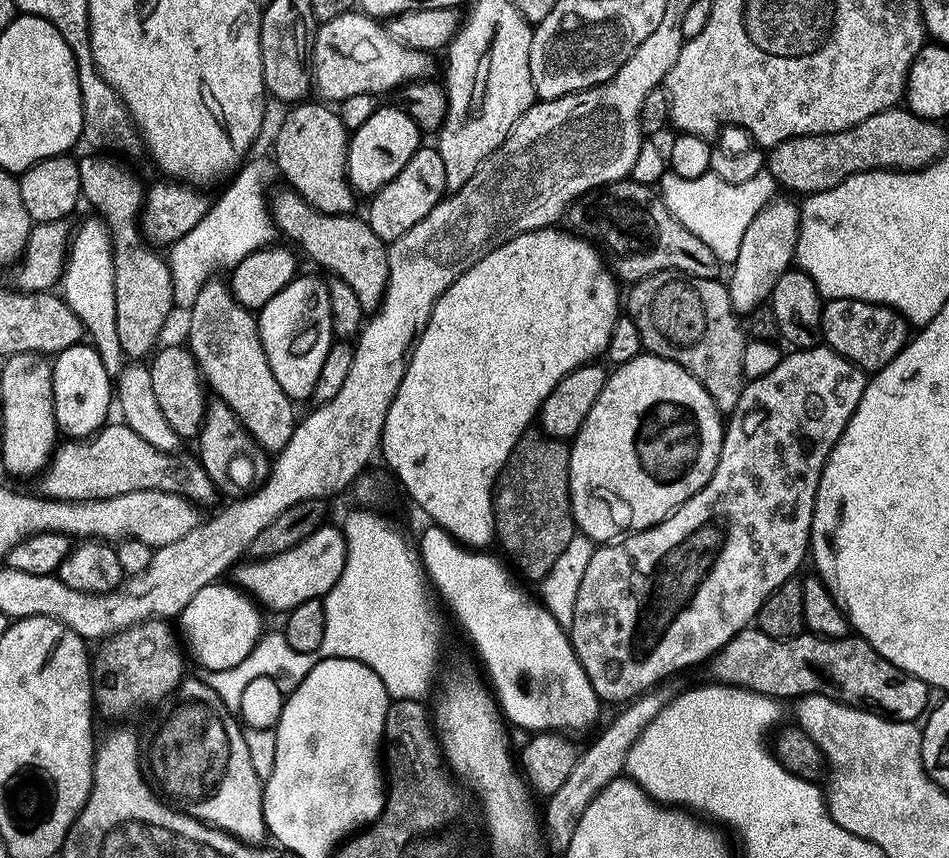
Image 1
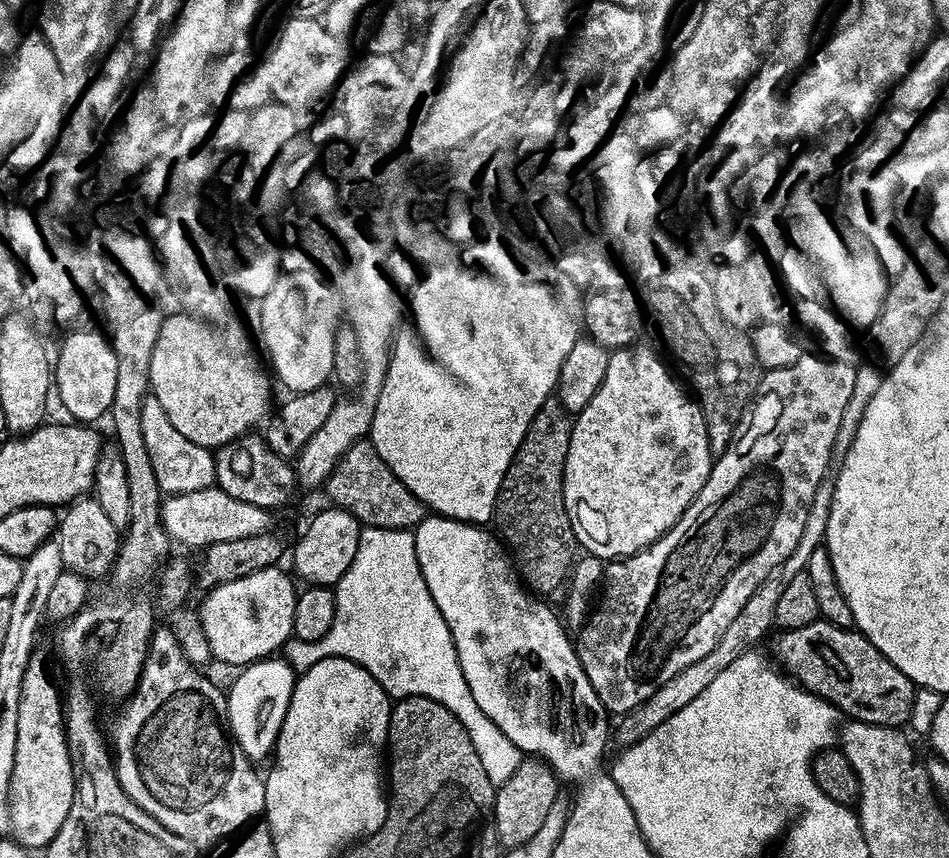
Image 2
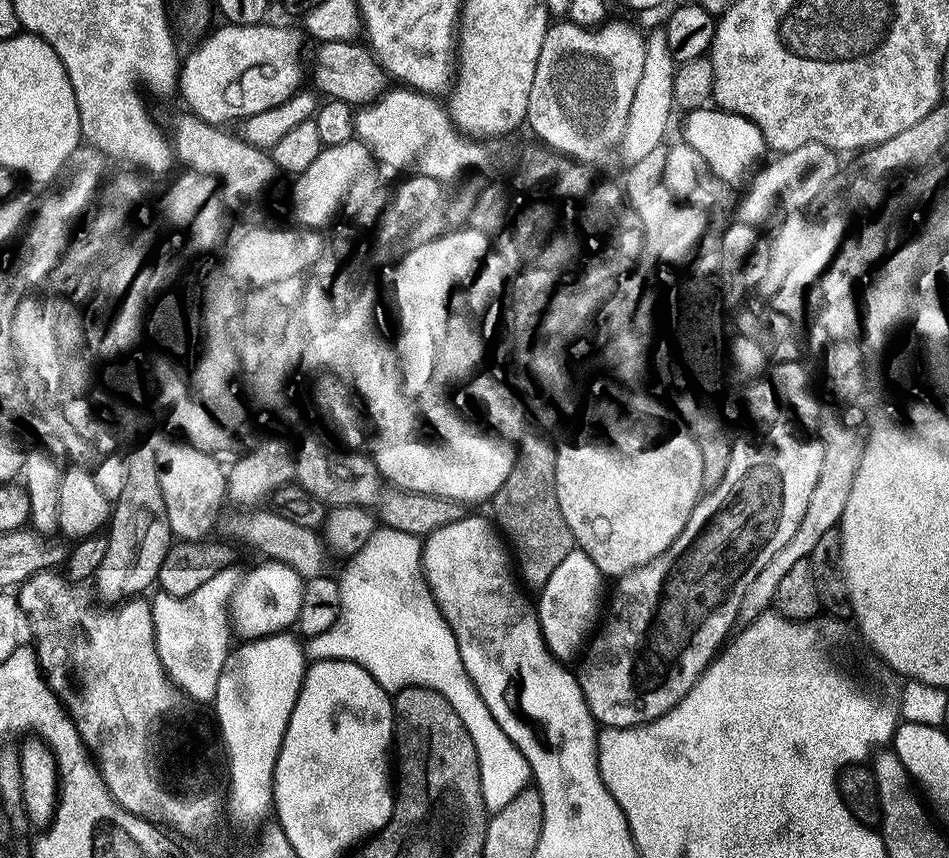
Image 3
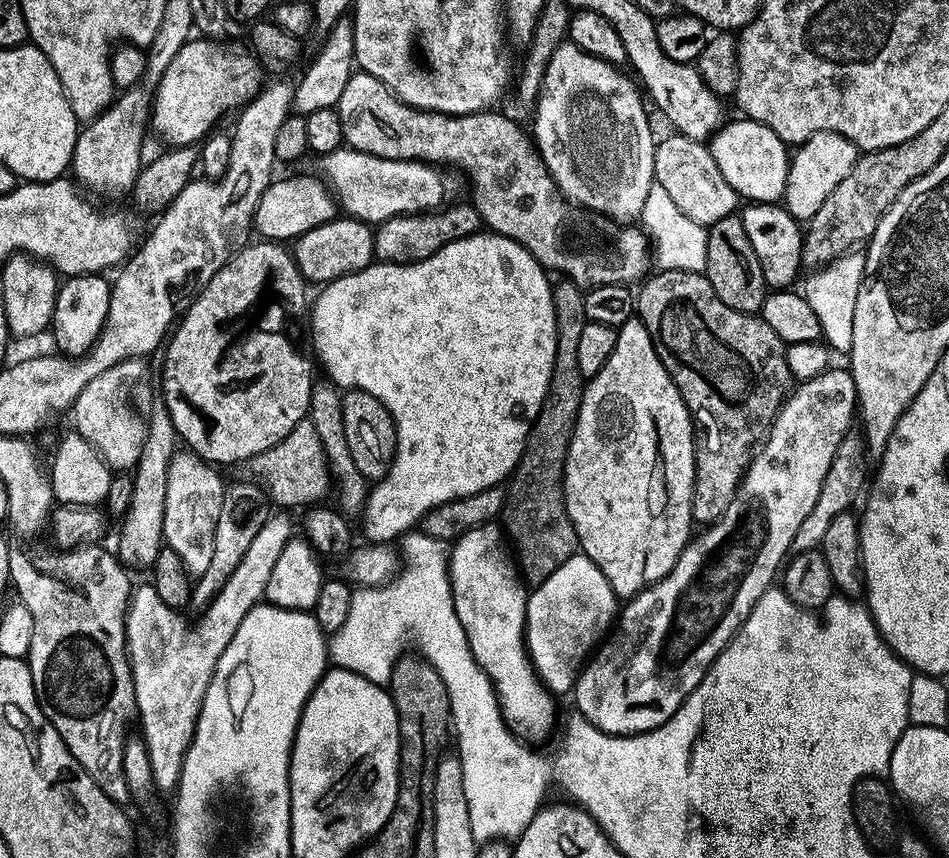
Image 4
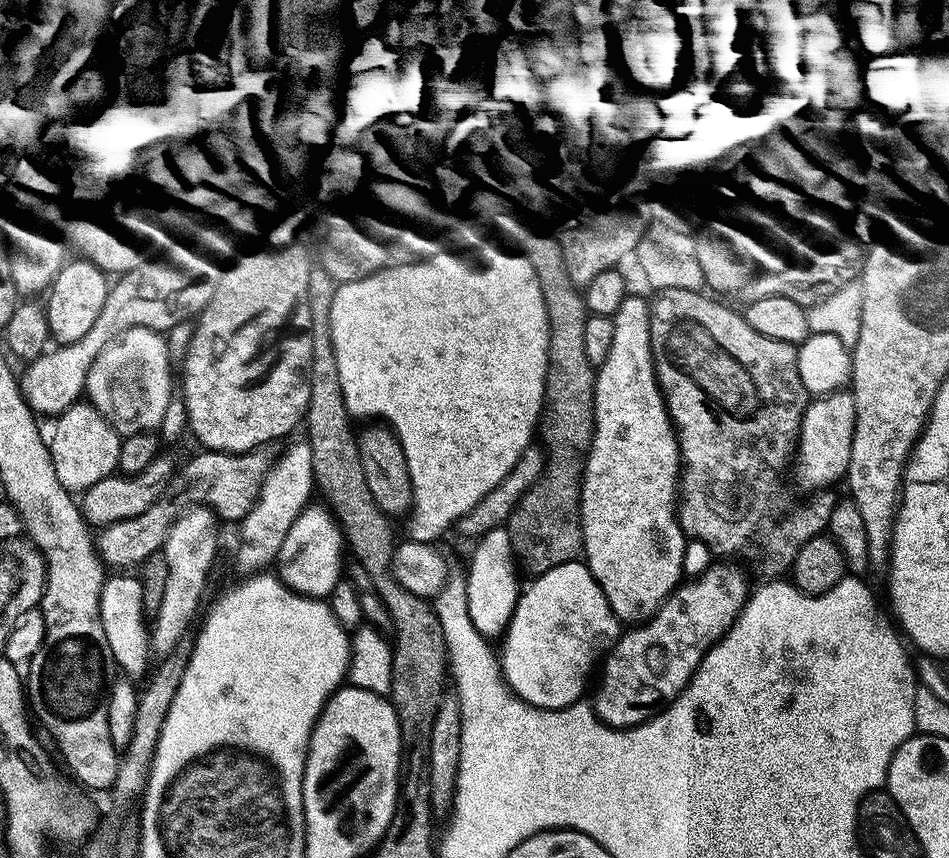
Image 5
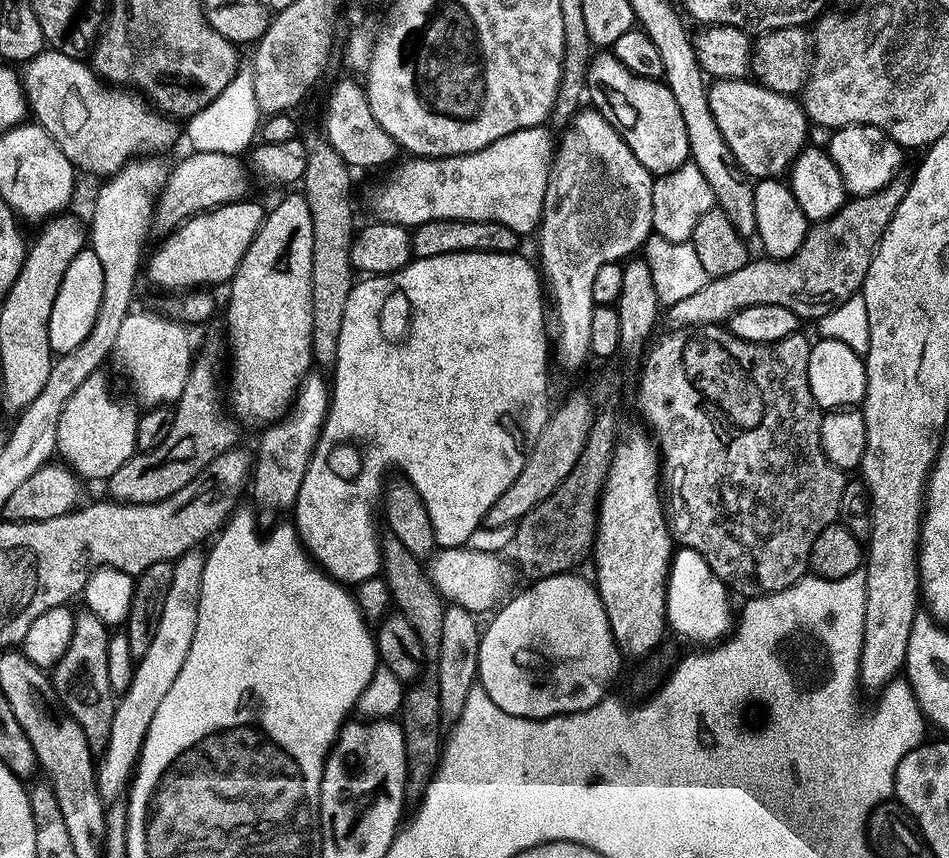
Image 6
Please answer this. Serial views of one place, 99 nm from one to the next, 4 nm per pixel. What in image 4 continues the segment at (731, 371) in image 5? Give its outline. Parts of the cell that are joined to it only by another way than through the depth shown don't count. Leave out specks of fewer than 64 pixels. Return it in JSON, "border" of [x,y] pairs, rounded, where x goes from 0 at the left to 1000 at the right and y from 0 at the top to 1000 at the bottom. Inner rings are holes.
{"border":[[[701,312],[688,318],[683,328],[680,325],[673,332],[674,341],[669,341],[668,364],[681,385],[685,385],[689,408],[693,408],[698,427],[702,427],[706,441],[710,441],[710,450],[714,450],[729,484],[729,493],[736,500],[732,505],[733,575],[729,578],[729,604],[737,610],[739,606],[739,612],[745,613],[758,604],[774,580],[784,558],[784,549],[792,538],[795,523],[812,501],[828,459],[834,458],[837,451],[837,439],[829,422],[830,407],[824,394],[820,389],[813,392],[813,383],[800,367],[769,361],[769,357],[752,343],[752,333],[748,333],[741,317]],[[771,373],[784,373],[784,378],[780,378],[780,382],[766,382]],[[746,378],[754,378],[757,388]],[[771,392],[780,396],[776,406],[771,403]]]}

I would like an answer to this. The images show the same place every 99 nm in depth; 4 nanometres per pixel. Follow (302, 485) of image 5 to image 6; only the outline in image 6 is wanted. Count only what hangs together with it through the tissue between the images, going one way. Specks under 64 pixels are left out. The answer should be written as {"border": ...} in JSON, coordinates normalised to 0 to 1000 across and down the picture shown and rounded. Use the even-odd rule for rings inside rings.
{"border":[[[333,431],[326,432],[308,463],[308,473],[289,494],[281,495],[268,526],[268,549],[263,555],[263,578],[287,592],[307,593],[314,580],[315,566],[322,554],[323,541],[336,513],[341,490],[346,485],[348,448]]]}

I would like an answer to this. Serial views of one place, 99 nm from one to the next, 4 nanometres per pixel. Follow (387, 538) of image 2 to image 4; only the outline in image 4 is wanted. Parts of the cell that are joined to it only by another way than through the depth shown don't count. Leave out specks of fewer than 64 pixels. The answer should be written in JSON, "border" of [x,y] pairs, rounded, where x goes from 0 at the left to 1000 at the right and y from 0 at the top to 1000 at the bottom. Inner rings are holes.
{"border":[[[435,618],[429,621],[429,624],[425,626],[424,635],[425,634],[426,634],[426,643],[424,639],[425,661],[420,663],[419,670],[416,674],[410,676],[409,679],[407,681],[401,681],[399,685],[376,684],[374,689],[372,689],[371,700],[369,702],[369,711],[365,716],[365,725],[360,725],[360,730],[357,732],[357,734],[355,734],[355,737],[349,738],[348,745],[345,747],[347,770],[349,770],[349,773],[356,779],[365,779],[371,782],[385,782],[385,784],[392,790],[401,790],[400,788],[408,789],[410,787],[411,781],[414,779],[414,776],[416,776],[418,769],[420,769],[423,765],[427,763],[429,755],[426,755],[426,754],[429,753],[430,746],[431,746],[431,748],[434,749],[435,753],[439,755],[439,756],[438,755],[435,755],[435,756],[437,756],[437,759],[442,761],[442,763],[446,766],[446,768],[450,769],[452,774],[455,774],[457,776],[457,781],[462,781],[462,786],[466,790],[466,795],[470,795],[470,804],[472,805],[472,812],[474,814],[474,823],[476,824],[476,838],[474,840],[474,844],[475,844],[475,847],[478,850],[479,861],[481,861],[481,858],[483,861],[485,861],[485,873],[483,873],[483,880],[485,882],[485,887],[487,888],[487,911],[489,913],[489,920],[491,921],[491,935],[493,936],[493,943],[495,944],[495,967],[499,972],[499,977],[504,981],[523,981],[523,980],[526,980],[528,977],[535,977],[531,974],[540,974],[538,977],[547,976],[548,971],[552,969],[552,965],[554,964],[554,962],[557,960],[558,957],[561,957],[562,953],[565,952],[566,946],[569,945],[571,938],[574,936],[573,927],[576,925],[577,913],[580,913],[582,909],[582,895],[580,892],[577,892],[577,886],[575,882],[568,881],[568,879],[565,876],[560,876],[560,874],[556,873],[560,871],[557,871],[557,868],[553,866],[553,864],[541,858],[537,850],[535,850],[534,844],[532,844],[531,841],[531,834],[529,833],[529,831],[527,831],[527,819],[523,817],[523,805],[518,803],[518,796],[516,795],[516,790],[504,776],[504,772],[499,767],[499,762],[497,761],[497,759],[495,758],[495,753],[491,748],[491,734],[487,734],[487,725],[483,725],[483,720],[481,719],[481,712],[478,711],[478,697],[476,696],[476,684],[474,683],[474,674],[472,672],[472,650],[473,650],[474,643],[473,643],[473,640],[470,638],[469,631],[463,629],[462,627],[453,627],[452,625],[450,625],[449,621],[447,621],[446,618]]]}

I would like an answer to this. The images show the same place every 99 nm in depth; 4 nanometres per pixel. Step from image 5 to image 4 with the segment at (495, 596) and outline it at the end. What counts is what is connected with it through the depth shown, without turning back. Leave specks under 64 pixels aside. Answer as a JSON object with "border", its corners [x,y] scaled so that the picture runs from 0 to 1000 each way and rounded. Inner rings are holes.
{"border":[[[526,610],[504,613],[487,622],[487,627],[475,635],[472,672],[476,684],[481,719],[483,725],[487,725],[487,734],[491,734],[491,748],[504,776],[516,790],[518,803],[523,805],[523,817],[527,819],[527,831],[531,834],[535,850],[541,858],[553,865],[575,861],[586,844],[586,821],[582,817],[585,815],[583,808],[579,807],[569,794],[561,770],[556,767],[556,756],[552,749],[552,726],[557,691],[546,670],[545,654],[533,633],[532,621]]]}

